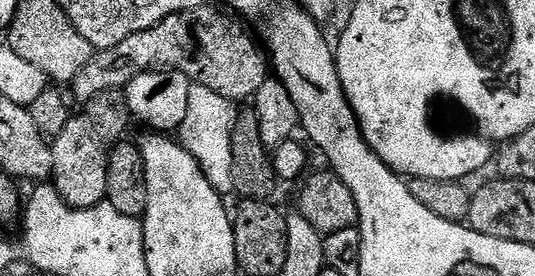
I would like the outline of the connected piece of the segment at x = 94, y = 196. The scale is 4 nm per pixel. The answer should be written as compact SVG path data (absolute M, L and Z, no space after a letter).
M69 118L62 134L52 141L54 170L50 177L51 187L71 208L93 208L105 203L108 198L106 174L108 173L108 152L105 145L96 139L96 133L89 126L87 119Z

